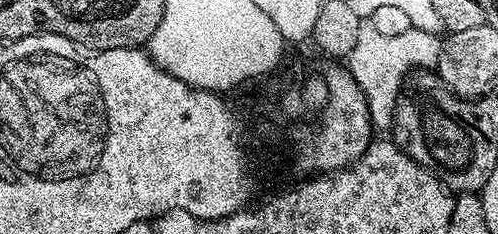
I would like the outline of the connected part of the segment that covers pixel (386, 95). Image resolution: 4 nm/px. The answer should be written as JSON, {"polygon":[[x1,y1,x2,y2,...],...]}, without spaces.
{"polygon":[[361,25,357,29,357,41,346,57,345,66,365,97,372,128,390,128,395,117,395,107,404,90,403,78,414,67,438,64,440,46,440,36,433,31,412,29,400,33,398,37,384,37,369,25]]}

